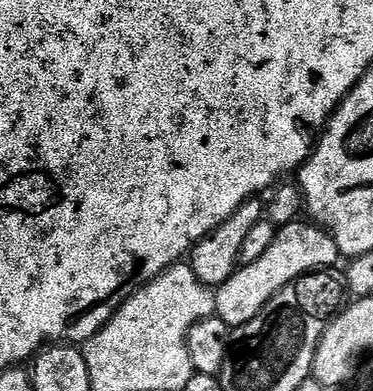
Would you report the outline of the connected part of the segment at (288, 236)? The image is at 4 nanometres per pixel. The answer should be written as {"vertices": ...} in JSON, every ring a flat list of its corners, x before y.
{"vertices":[[295,222,277,229,272,246,264,250,262,257,256,258,256,262,251,264,241,265,230,275,228,282,224,282,216,289,214,298,218,307,216,314,231,330,252,322,252,318,260,314,262,307,293,280,299,280,308,272,333,269,335,267,333,264,340,260,336,242,327,229,313,222,302,223]]}

